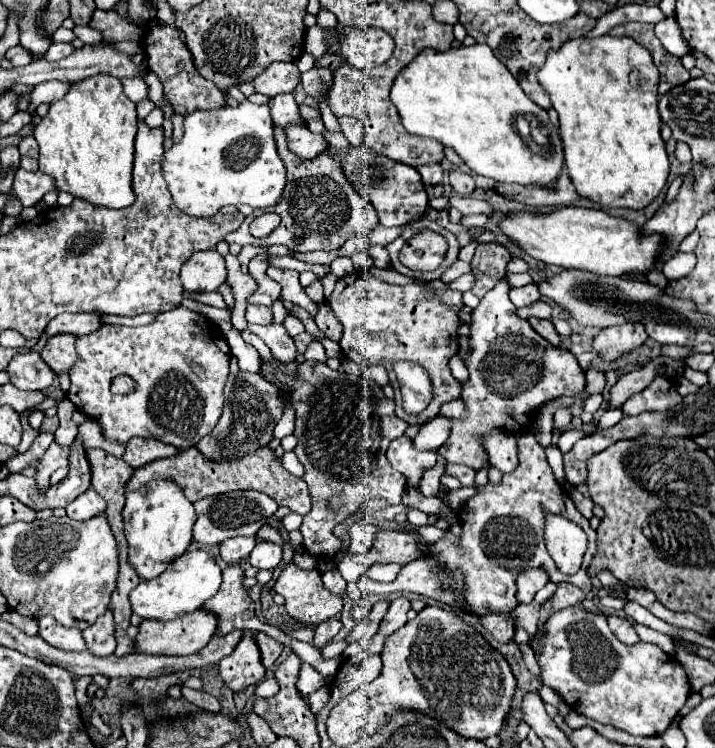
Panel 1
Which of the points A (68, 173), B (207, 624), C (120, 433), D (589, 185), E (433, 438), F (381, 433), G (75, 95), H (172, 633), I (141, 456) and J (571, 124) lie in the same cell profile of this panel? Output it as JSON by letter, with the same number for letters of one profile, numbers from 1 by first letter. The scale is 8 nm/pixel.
{"A":1,"B":2,"C":3,"D":4,"E":5,"F":6,"G":1,"H":2,"I":7,"J":4}

